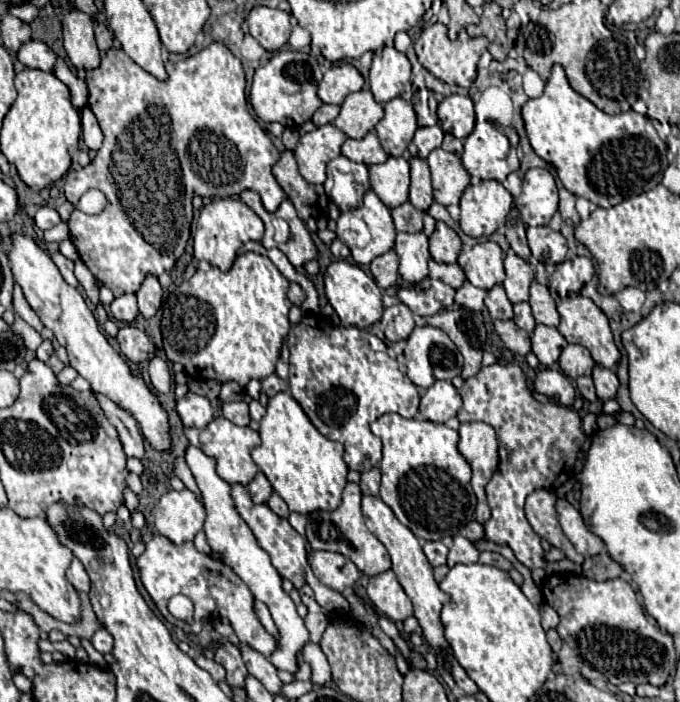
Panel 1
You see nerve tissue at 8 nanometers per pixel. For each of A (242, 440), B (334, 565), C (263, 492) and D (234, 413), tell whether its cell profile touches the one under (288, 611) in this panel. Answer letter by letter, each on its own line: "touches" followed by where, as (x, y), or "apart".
A: touches (213, 460)
B: apart
C: apart
D: apart

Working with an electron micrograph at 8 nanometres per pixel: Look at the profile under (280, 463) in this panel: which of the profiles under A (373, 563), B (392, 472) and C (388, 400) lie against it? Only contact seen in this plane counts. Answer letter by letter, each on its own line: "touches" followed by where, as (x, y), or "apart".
A: touches (335, 509)
B: apart
C: touches (318, 429)

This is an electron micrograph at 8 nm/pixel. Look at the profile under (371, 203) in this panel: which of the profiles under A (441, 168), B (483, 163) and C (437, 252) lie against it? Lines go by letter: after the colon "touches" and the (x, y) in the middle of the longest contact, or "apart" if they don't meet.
A: apart
B: apart
C: apart

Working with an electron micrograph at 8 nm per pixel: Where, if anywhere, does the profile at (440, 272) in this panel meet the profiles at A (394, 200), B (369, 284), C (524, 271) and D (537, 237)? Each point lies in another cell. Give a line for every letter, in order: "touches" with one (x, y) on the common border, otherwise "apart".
A: apart
B: apart
C: apart
D: apart

